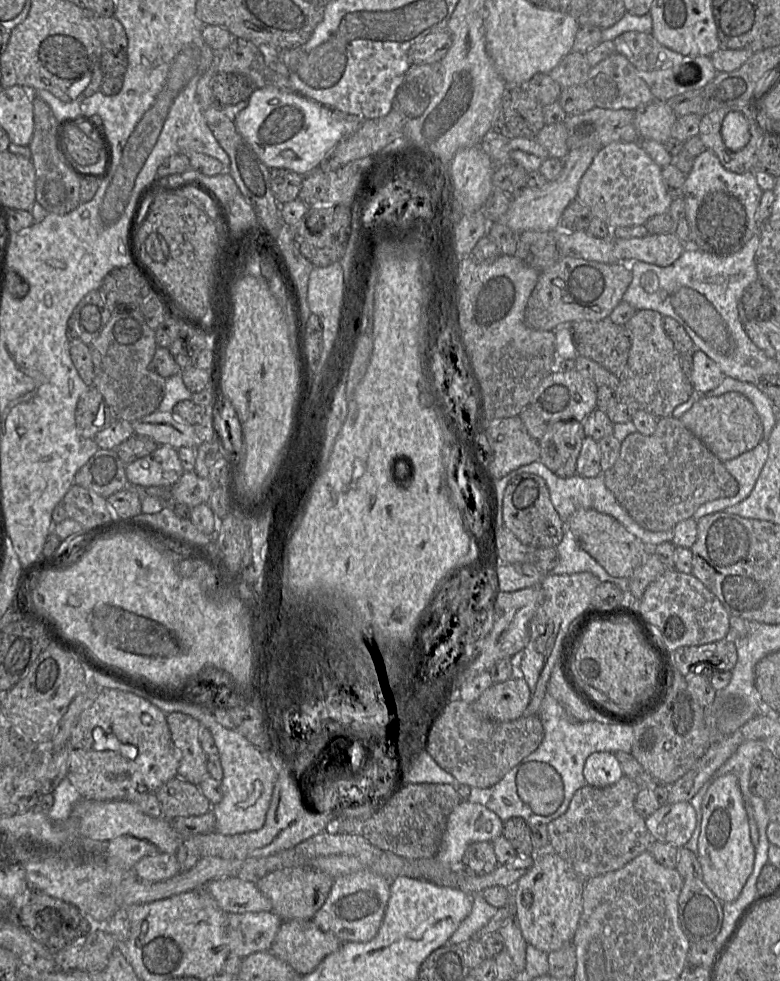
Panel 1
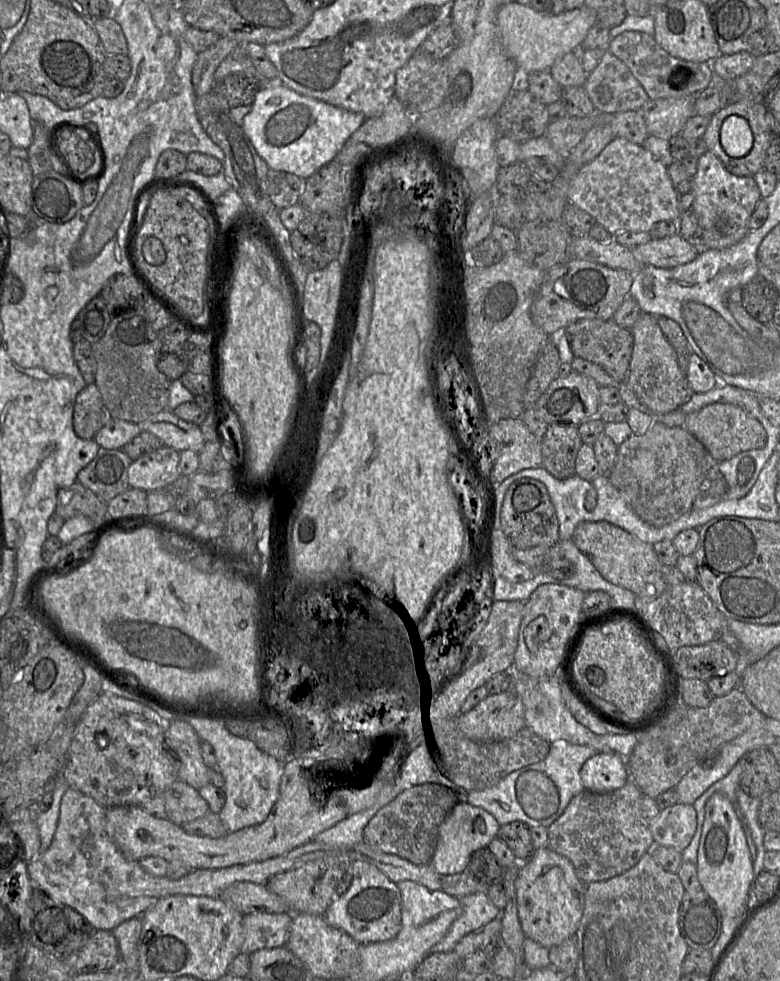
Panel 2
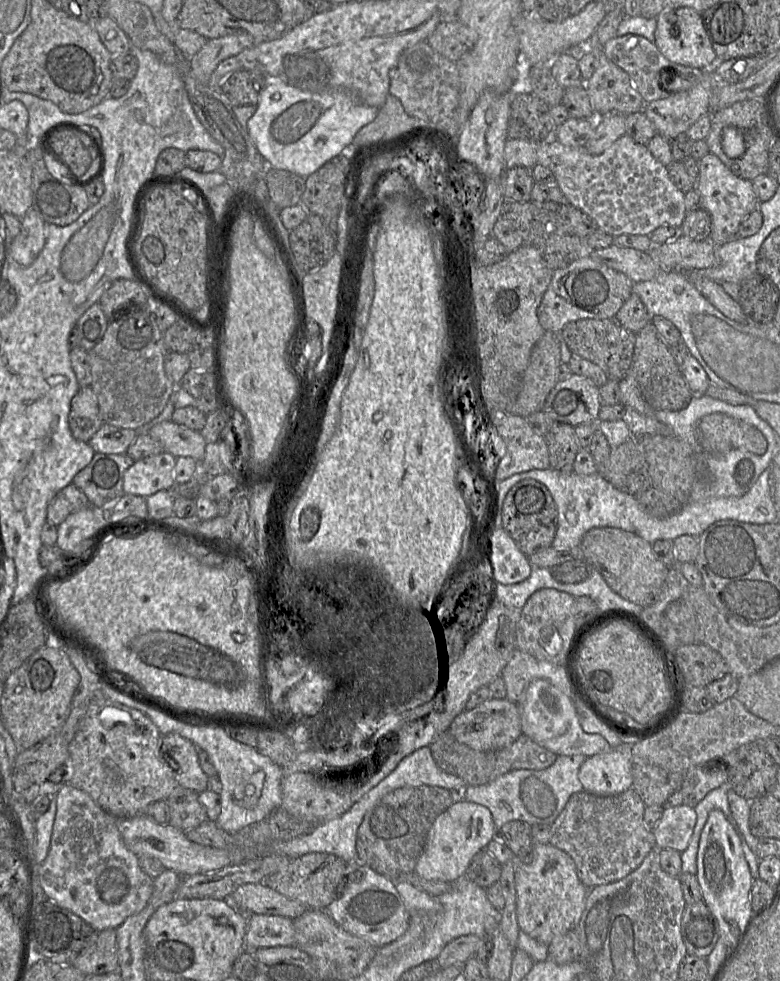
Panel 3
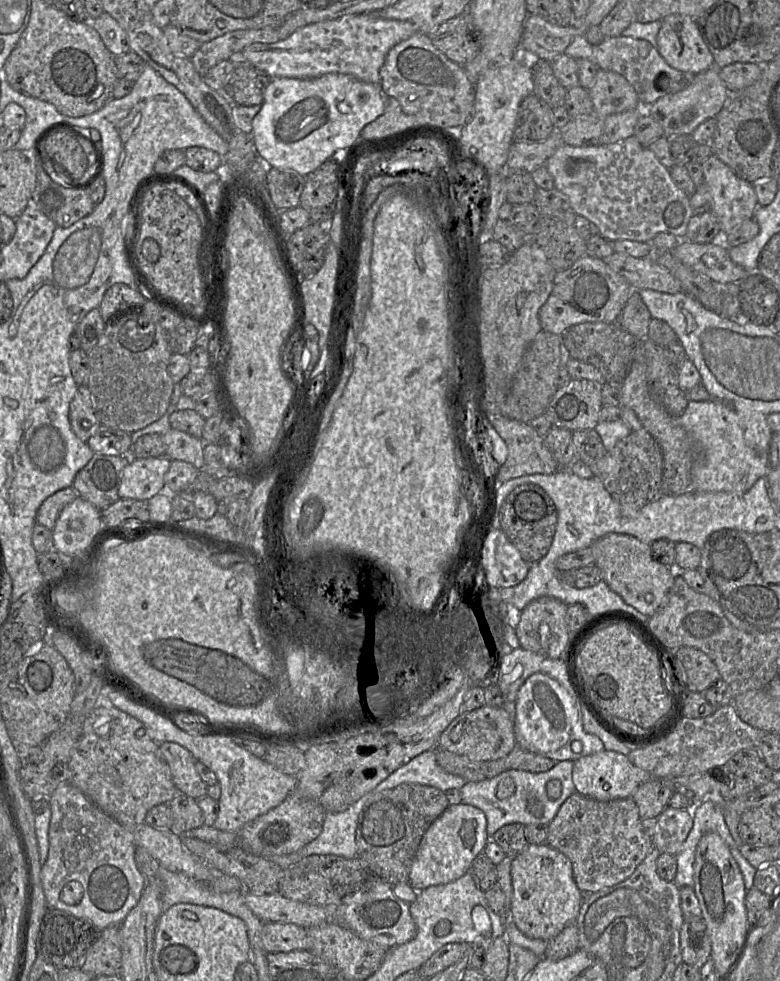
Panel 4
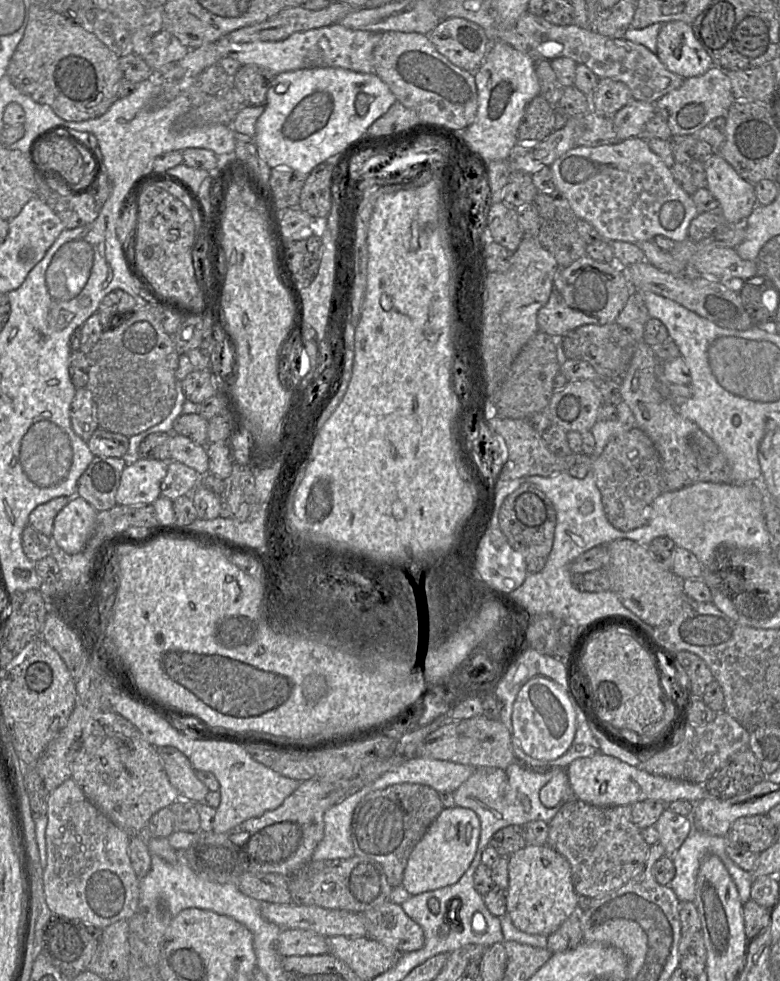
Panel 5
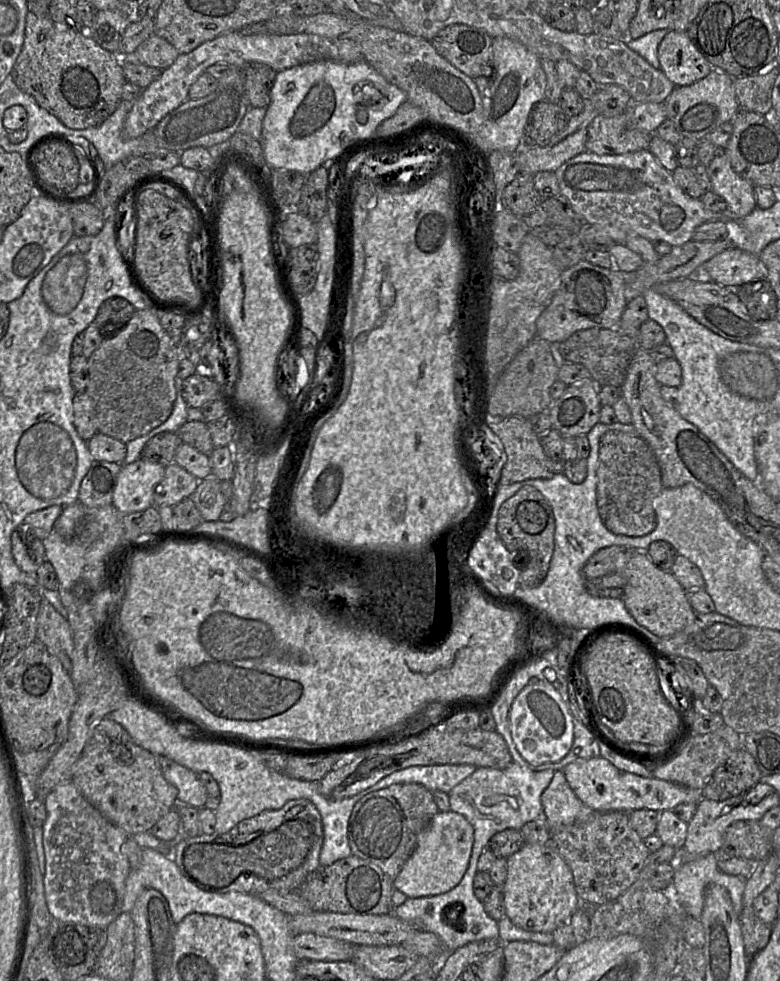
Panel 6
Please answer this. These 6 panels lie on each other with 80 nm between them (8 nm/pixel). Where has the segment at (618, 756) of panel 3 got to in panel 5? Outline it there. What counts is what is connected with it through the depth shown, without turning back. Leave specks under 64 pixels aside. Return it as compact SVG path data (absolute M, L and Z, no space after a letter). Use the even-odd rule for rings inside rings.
M603 753L574 760L566 768L566 772L576 798L597 807L633 805L644 800L658 800L666 805L681 799L698 803L707 797L702 784L652 775Z

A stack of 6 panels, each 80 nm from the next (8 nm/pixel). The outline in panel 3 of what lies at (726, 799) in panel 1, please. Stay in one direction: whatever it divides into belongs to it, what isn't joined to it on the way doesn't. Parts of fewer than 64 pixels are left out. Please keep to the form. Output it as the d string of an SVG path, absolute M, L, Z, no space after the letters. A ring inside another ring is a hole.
M712 810L702 829L696 876L702 899L718 922L719 938L728 948L741 933L753 911L750 903L752 876L740 835L721 810Z

